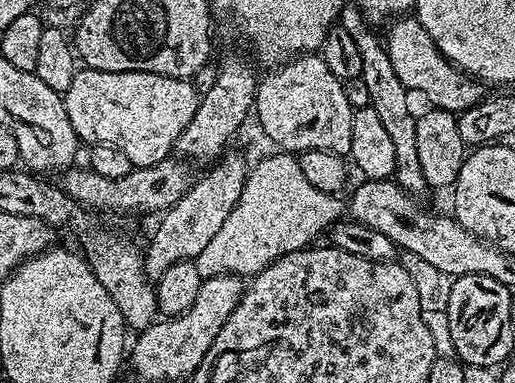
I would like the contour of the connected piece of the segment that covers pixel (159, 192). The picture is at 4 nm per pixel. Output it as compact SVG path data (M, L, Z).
M173 155L155 164L132 168L129 175L119 180L107 179L85 167L79 168L72 167L64 173L61 181L62 188L74 201L99 213L102 213L101 211L155 213L154 215L164 213L174 206L178 199L183 198L195 182L192 164L184 158Z

